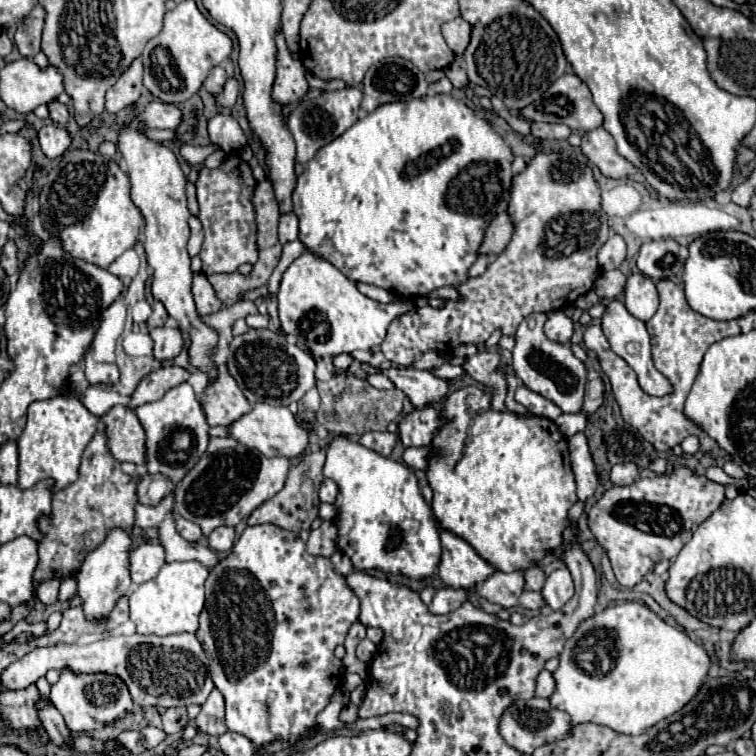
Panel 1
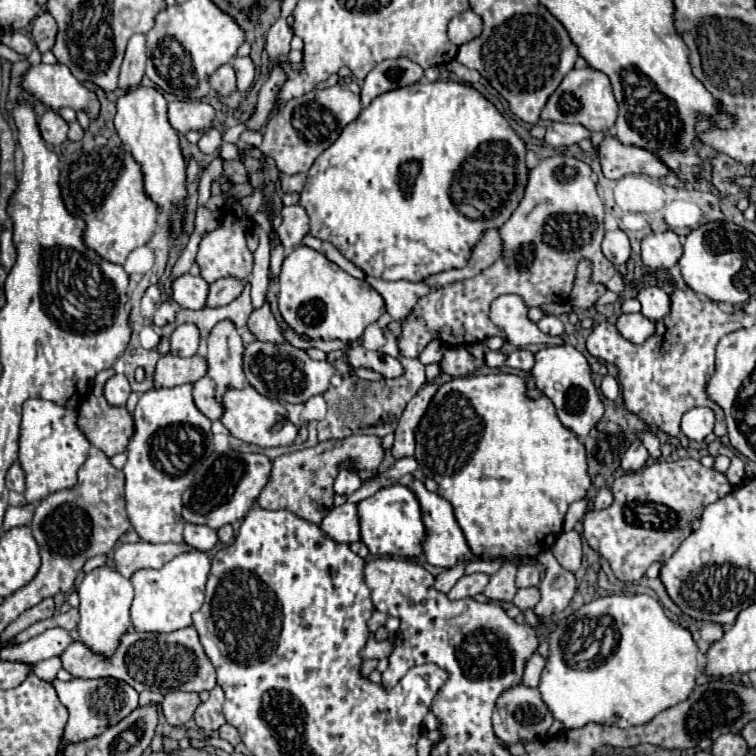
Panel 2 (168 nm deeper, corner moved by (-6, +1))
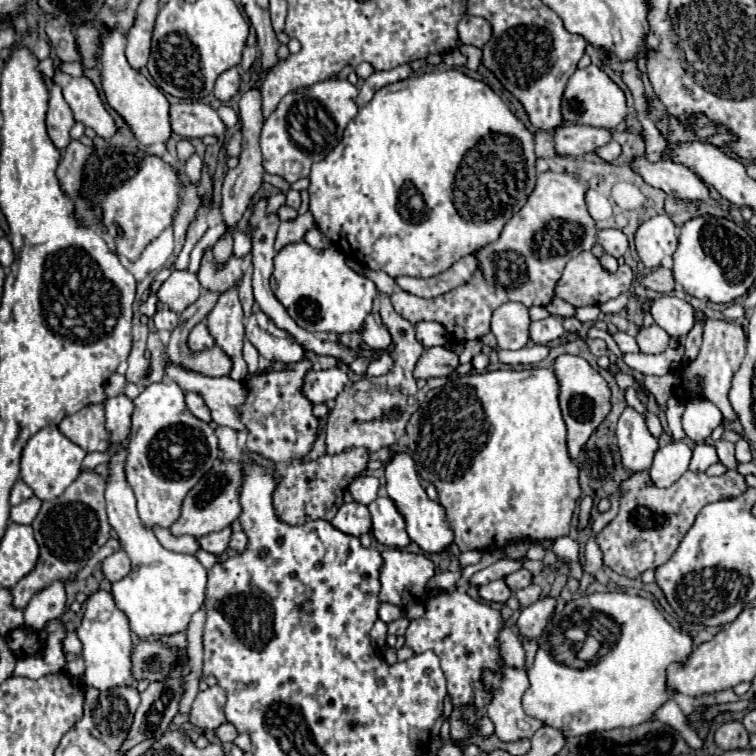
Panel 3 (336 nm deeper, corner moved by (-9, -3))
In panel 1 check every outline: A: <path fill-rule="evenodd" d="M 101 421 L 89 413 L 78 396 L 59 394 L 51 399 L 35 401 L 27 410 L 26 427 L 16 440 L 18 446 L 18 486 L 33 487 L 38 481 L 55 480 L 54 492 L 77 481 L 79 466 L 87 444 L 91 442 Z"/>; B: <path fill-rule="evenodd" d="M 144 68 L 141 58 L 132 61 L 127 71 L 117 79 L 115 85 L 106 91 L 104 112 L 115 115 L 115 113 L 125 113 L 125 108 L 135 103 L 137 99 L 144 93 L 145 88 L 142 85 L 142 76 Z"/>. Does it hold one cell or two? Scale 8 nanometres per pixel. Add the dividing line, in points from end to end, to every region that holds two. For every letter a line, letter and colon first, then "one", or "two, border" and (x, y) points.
A: one
B: one

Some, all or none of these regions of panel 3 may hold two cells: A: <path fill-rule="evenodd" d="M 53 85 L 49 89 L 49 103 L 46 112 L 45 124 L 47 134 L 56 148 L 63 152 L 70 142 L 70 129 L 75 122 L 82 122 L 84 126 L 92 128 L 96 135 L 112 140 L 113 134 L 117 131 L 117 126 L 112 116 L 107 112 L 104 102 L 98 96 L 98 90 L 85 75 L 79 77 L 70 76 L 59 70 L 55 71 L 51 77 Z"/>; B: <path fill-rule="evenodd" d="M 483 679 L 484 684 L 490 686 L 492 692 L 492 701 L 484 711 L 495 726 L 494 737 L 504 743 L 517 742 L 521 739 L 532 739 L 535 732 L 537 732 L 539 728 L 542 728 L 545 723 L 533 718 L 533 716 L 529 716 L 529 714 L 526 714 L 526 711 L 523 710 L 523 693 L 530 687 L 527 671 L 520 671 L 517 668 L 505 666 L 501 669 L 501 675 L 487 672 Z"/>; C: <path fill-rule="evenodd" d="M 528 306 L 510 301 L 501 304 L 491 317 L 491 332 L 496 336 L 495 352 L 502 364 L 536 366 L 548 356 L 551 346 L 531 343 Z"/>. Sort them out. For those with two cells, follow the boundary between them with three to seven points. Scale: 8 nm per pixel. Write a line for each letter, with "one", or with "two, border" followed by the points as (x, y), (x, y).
A: two, border (53, 84), (55, 83), (60, 88), (75, 121)
B: one
C: two, border (530, 343), (514, 350), (497, 347)

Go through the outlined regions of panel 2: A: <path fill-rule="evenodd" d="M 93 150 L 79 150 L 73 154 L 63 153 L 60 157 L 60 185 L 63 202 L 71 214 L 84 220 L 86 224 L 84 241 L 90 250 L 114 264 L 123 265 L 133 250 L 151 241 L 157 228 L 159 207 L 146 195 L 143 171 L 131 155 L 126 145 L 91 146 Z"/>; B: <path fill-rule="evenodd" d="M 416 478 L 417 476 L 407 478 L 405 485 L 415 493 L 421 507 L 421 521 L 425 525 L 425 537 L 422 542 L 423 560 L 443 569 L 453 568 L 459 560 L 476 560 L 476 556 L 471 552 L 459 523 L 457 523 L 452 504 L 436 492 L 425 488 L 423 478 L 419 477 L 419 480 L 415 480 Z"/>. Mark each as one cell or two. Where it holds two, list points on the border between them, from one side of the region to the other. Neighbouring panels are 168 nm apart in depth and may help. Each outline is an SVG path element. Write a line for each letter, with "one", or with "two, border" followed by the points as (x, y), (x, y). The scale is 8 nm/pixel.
A: one
B: one

